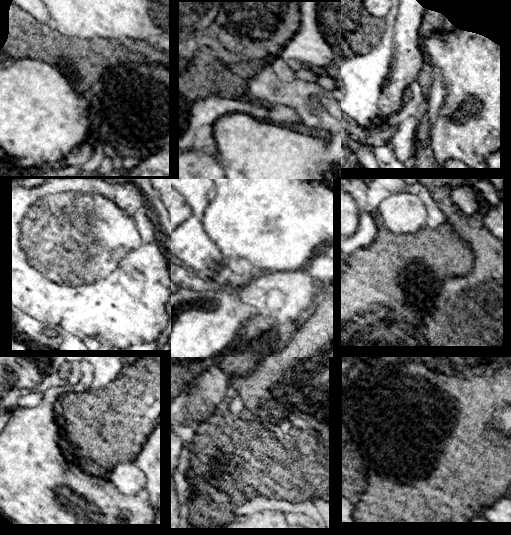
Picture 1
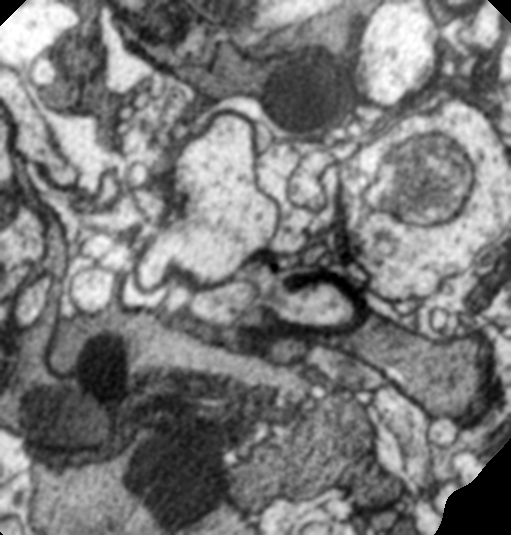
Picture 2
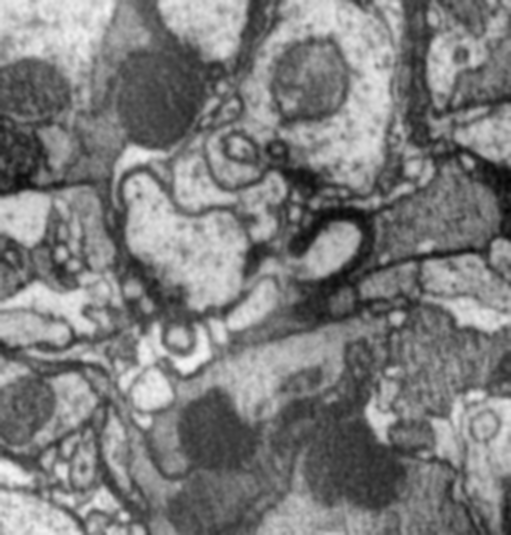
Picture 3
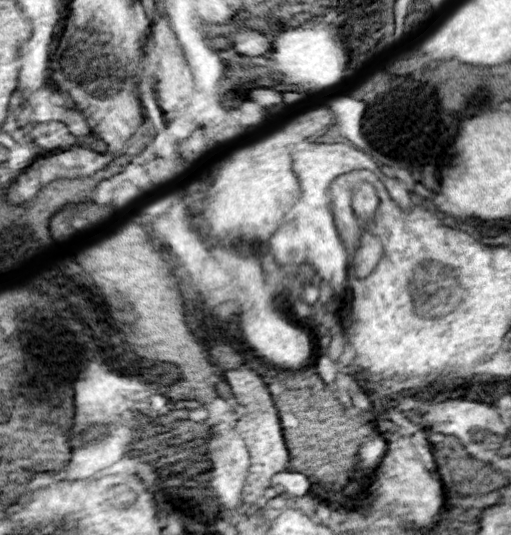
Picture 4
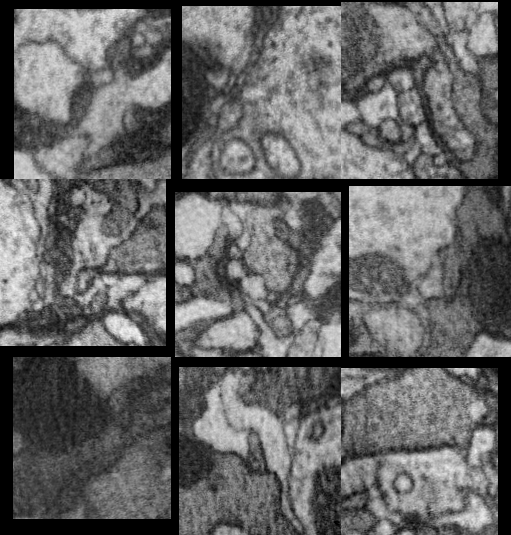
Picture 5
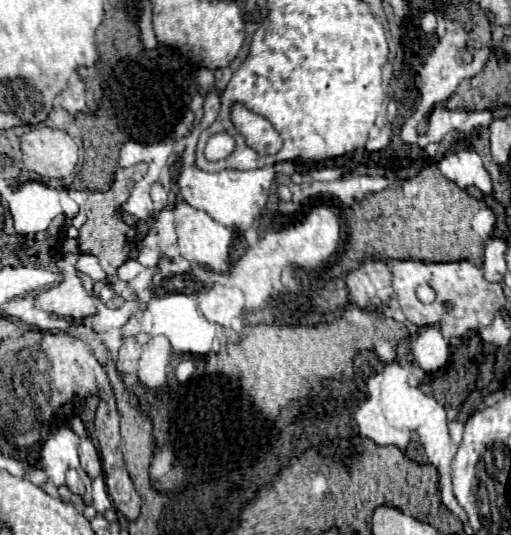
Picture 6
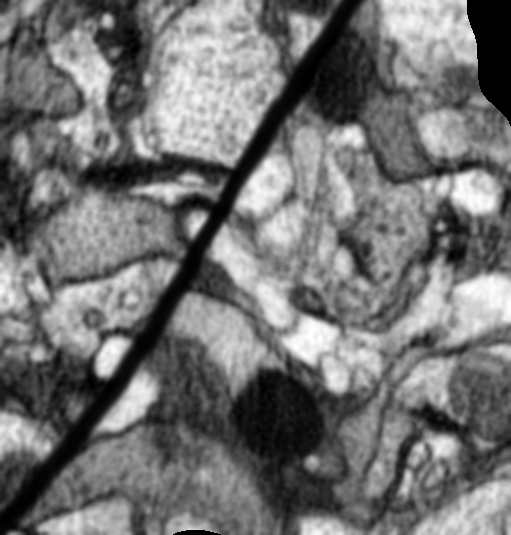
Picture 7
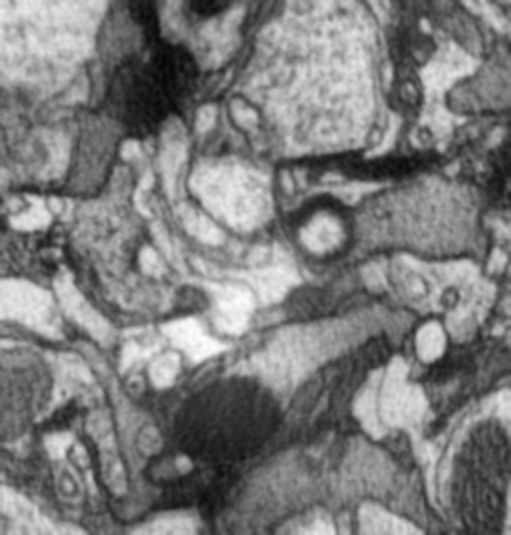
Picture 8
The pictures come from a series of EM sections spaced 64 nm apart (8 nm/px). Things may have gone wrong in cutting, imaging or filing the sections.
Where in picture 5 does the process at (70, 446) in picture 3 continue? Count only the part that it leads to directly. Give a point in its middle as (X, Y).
(402, 79)

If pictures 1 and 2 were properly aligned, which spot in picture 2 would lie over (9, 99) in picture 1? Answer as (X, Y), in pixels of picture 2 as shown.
(410, 26)

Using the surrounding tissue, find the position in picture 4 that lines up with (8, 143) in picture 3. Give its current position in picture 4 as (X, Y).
(374, 34)

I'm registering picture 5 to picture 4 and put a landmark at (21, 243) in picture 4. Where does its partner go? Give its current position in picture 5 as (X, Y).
(18, 488)

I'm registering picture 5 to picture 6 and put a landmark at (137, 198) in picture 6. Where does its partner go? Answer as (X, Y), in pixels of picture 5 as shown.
(304, 216)

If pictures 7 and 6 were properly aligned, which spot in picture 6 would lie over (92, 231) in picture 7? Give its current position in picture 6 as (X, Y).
(427, 215)

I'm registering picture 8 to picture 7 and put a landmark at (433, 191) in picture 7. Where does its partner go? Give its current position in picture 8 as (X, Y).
(65, 210)

